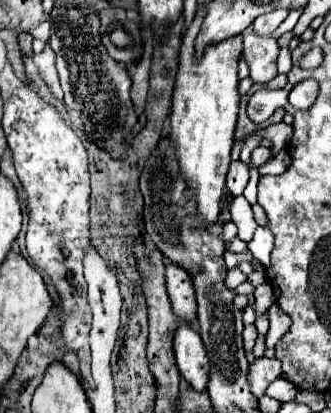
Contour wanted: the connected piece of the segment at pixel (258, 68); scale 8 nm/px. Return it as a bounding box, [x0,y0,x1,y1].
[242,28,278,84]

